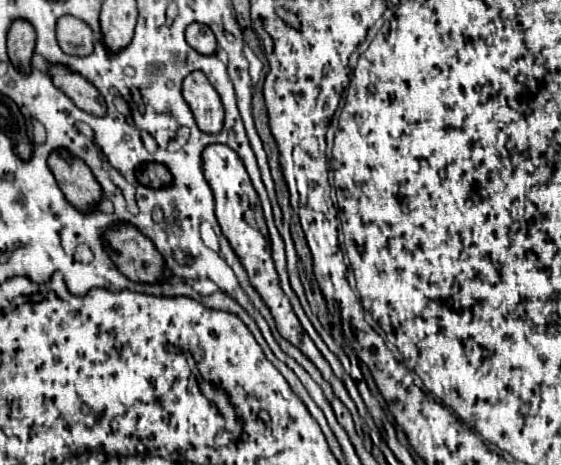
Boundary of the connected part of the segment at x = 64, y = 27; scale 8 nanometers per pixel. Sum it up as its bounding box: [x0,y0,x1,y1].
[56,16,92,56]

